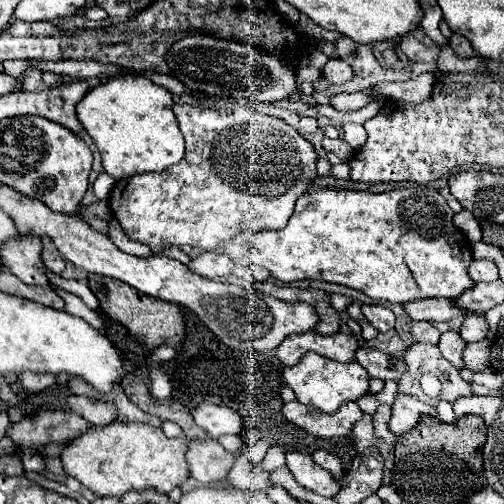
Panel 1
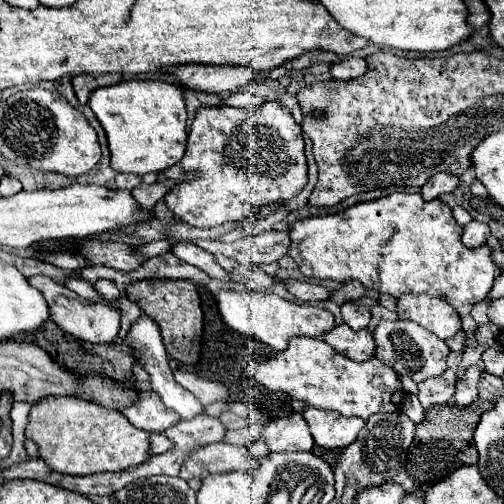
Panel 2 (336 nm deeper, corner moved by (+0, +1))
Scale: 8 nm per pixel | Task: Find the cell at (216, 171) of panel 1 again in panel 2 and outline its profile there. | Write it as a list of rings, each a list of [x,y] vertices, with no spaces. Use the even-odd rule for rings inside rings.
[[[266,100],[264,104],[256,108],[200,108],[192,130],[188,136],[188,150],[180,164],[168,168],[164,172],[166,178],[180,178],[186,172],[198,172],[196,180],[178,184],[172,188],[164,200],[168,208],[186,224],[198,226],[198,228],[212,228],[226,222],[238,222],[256,218],[262,206],[272,204],[274,200],[288,200],[296,196],[308,182],[308,168],[306,168],[306,156],[304,156],[304,140],[302,130],[280,102]]]

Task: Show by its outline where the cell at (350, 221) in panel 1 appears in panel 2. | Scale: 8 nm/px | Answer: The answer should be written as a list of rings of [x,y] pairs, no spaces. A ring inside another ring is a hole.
[[[390,194],[386,198],[378,198],[372,202],[356,204],[340,214],[332,216],[316,216],[298,220],[290,228],[292,246],[288,254],[298,262],[300,272],[308,278],[318,280],[358,280],[366,290],[390,294],[394,298],[402,294],[432,294],[448,300],[452,308],[456,308],[462,318],[462,329],[465,333],[465,348],[476,348],[478,342],[474,340],[477,324],[470,316],[470,310],[476,302],[486,300],[492,290],[500,268],[492,260],[492,250],[488,246],[480,248],[466,248],[460,240],[462,226],[454,220],[452,210],[442,200],[422,200],[420,194]]]

